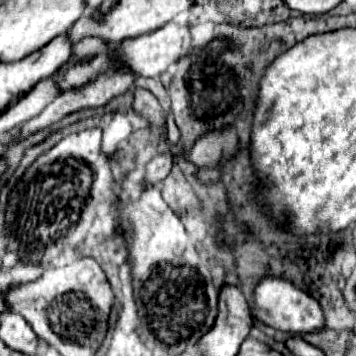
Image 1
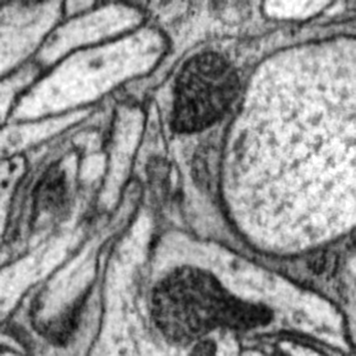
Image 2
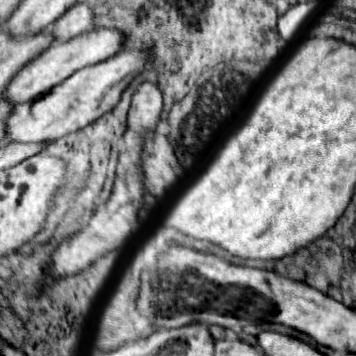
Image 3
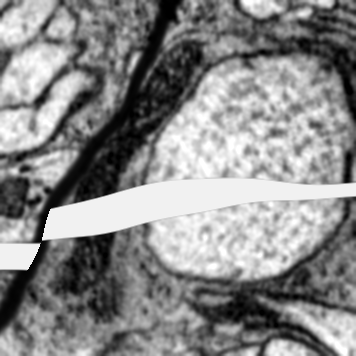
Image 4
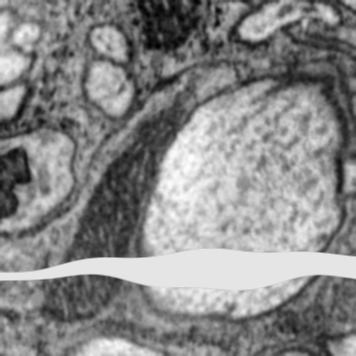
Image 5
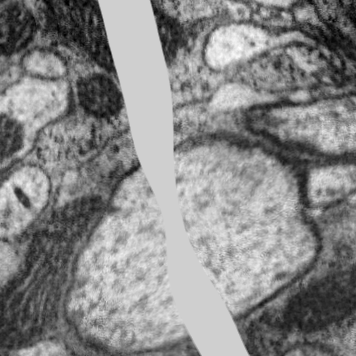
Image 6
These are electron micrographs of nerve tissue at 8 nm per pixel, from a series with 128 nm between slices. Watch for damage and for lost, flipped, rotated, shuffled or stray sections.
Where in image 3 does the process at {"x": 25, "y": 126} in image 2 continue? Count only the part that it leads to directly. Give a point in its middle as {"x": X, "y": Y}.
{"x": 11, "y": 155}

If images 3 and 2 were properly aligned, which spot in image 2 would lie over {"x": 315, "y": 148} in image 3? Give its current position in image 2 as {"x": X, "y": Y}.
{"x": 334, "y": 159}

